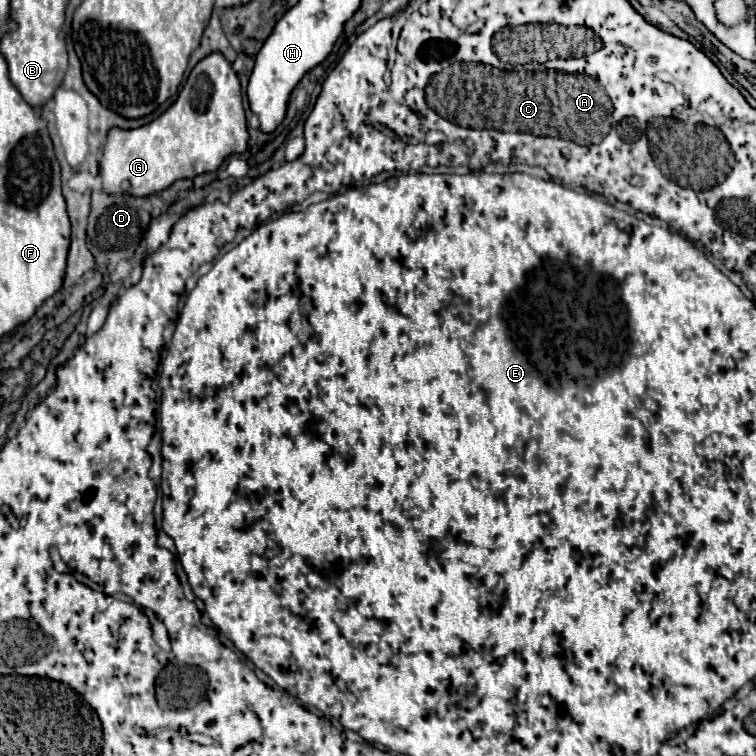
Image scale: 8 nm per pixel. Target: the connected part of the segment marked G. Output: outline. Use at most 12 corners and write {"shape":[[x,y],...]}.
{"shape":[[220,52],[140,128],[112,128],[110,194],[148,196],[248,144],[238,74]]}

